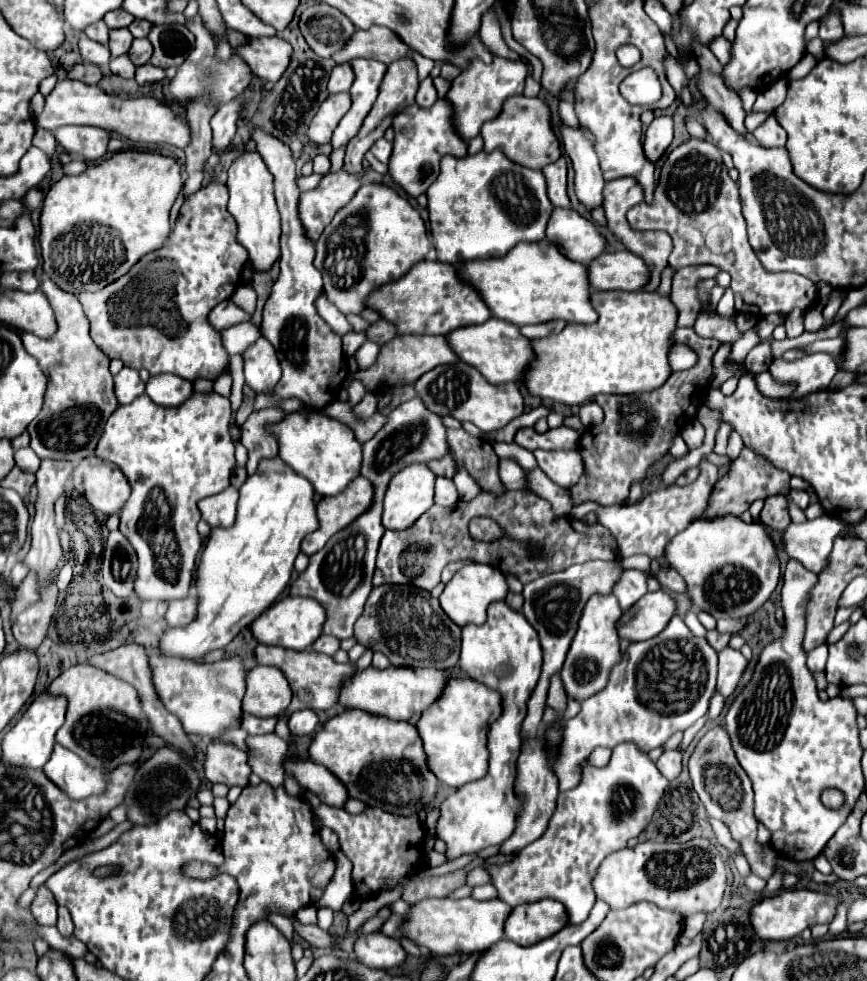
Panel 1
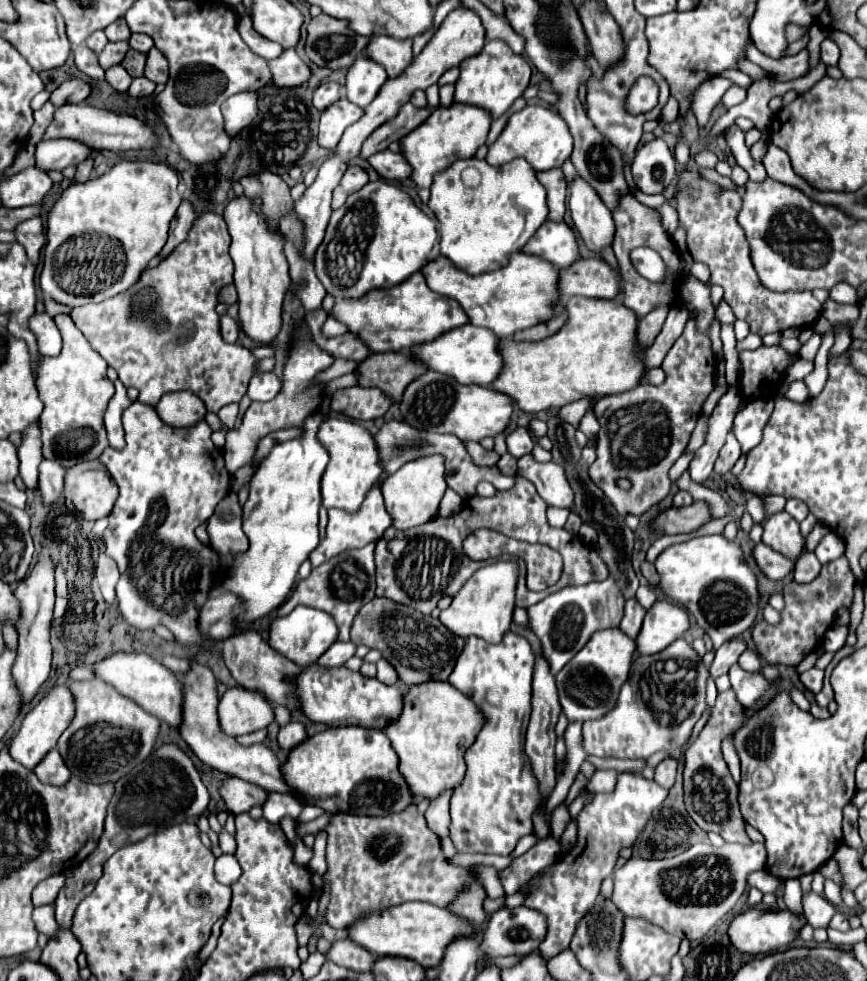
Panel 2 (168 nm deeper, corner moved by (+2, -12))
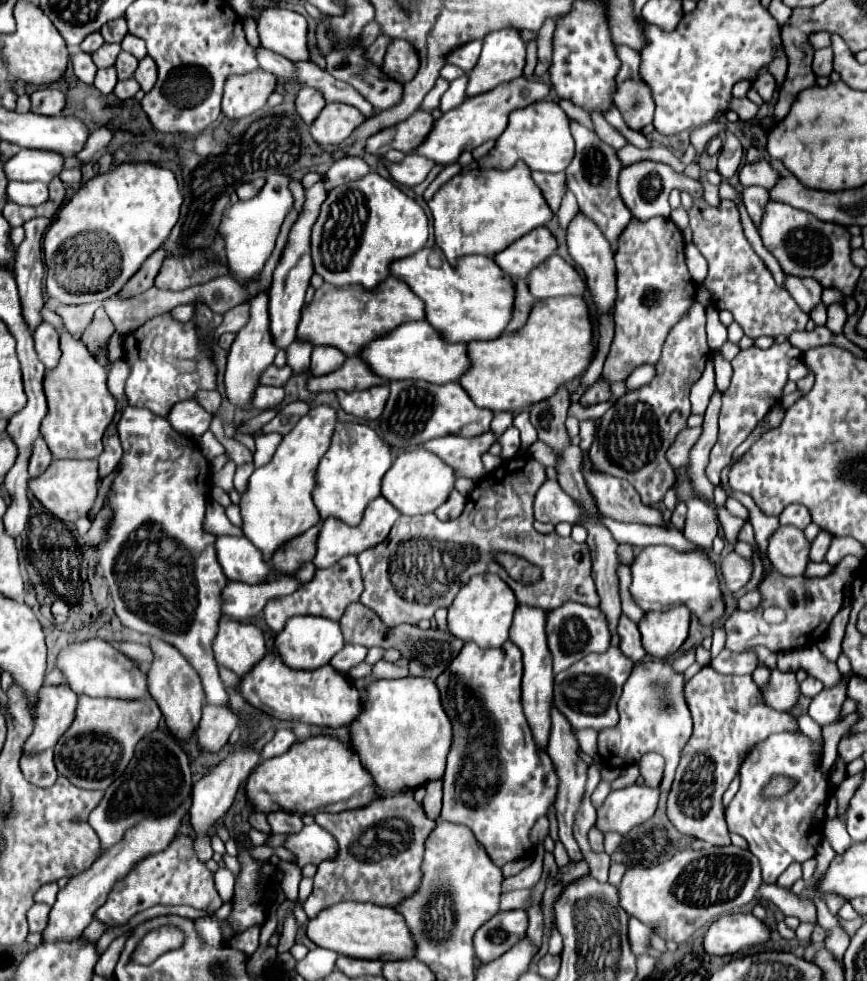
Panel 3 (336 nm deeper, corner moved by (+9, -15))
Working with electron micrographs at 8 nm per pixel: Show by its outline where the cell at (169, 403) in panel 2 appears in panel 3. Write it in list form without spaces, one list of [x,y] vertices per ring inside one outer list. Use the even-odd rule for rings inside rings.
[[[179,401],[171,407],[167,421],[171,427],[191,439],[199,439],[207,429],[211,421],[211,413],[207,413],[197,401]]]

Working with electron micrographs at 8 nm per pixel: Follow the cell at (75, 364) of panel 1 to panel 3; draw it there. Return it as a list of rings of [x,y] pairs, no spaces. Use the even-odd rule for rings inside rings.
[[[65,327],[57,333],[63,355],[55,369],[45,371],[43,389],[49,411],[41,423],[41,435],[53,459],[95,459],[103,451],[101,437],[115,415],[115,399],[107,391],[107,369]]]

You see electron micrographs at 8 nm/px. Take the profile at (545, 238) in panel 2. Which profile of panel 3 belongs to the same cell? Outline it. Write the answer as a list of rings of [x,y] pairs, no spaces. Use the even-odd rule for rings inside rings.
[[[537,227],[535,231],[529,231],[523,235],[523,239],[517,239],[511,243],[511,247],[503,249],[495,261],[507,275],[525,279],[535,267],[545,263],[551,255],[557,251],[557,241],[551,235],[547,227]]]

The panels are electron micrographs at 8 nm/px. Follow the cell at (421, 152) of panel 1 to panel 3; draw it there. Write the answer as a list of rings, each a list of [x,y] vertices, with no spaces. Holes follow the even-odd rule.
[[[519,77],[515,83],[505,83],[503,87],[497,87],[495,91],[487,91],[483,95],[475,95],[465,99],[459,107],[447,111],[433,123],[431,133],[423,139],[423,143],[413,151],[413,155],[425,157],[437,165],[451,165],[457,163],[459,155],[463,151],[473,151],[475,147],[483,145],[489,139],[497,139],[505,127],[507,127],[507,117],[511,111],[525,107],[535,101],[543,101],[551,91],[549,83],[537,81],[537,79],[525,79]]]

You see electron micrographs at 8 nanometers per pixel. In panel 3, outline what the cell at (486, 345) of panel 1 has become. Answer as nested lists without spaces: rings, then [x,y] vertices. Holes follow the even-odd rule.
[[[427,321],[403,323],[401,327],[397,327],[389,335],[371,341],[359,353],[359,357],[365,359],[367,365],[381,379],[387,379],[387,381],[423,379],[423,381],[429,381],[429,383],[445,385],[445,383],[451,383],[451,381],[459,381],[471,369],[471,359],[467,355],[467,343],[449,343]]]

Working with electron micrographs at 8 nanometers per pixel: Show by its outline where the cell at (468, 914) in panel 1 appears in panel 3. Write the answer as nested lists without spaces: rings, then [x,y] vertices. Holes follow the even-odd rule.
[[[343,901],[339,905],[323,909],[315,919],[309,919],[307,937],[323,949],[331,949],[339,955],[349,955],[359,959],[395,961],[395,959],[409,959],[415,955],[415,939],[403,915],[391,907],[381,907],[375,903]]]

